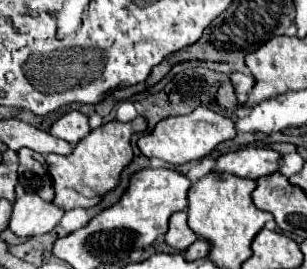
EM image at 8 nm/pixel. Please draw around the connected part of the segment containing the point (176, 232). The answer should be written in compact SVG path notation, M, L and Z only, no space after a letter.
M180 211L170 217L170 229L166 231L166 243L178 251L186 251L198 235L188 227L188 213Z

